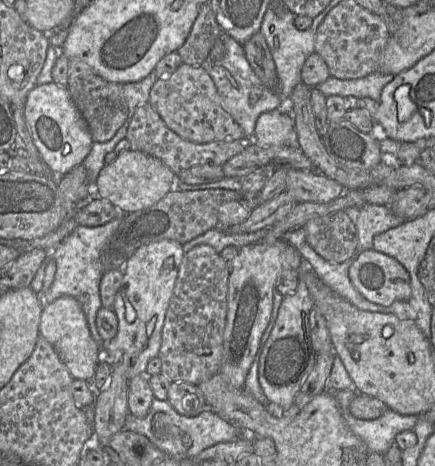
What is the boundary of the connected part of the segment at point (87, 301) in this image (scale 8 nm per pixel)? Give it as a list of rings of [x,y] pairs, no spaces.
[[[119,213],[115,219],[101,226],[77,225],[75,227],[72,233],[54,250],[53,260],[56,263],[56,271],[53,282],[46,294],[46,305],[65,295],[74,297],[80,303],[91,336],[99,347],[99,361],[104,356],[104,340],[99,335],[96,326],[96,315],[102,307],[100,281],[104,274],[104,266],[101,264],[101,257],[104,246],[118,229],[124,214],[126,213]]]

